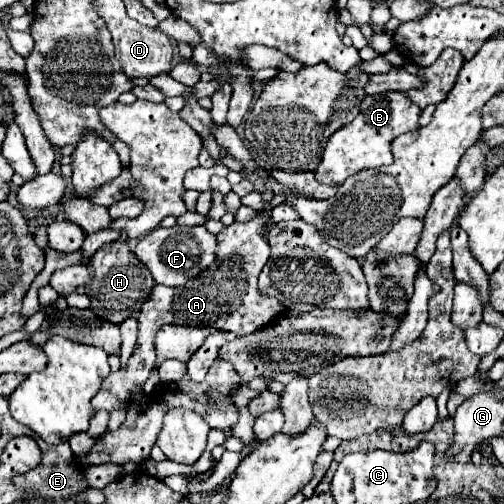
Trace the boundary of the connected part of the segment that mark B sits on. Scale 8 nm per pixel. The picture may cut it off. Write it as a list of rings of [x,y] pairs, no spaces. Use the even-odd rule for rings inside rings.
[[[381,92],[373,96],[365,96],[359,106],[359,116],[349,122],[347,126],[339,128],[327,142],[323,160],[315,170],[315,178],[321,184],[339,186],[345,182],[347,176],[353,176],[365,168],[379,168],[393,162],[391,156],[391,142],[405,132],[417,130],[421,108],[413,104],[403,92]]]

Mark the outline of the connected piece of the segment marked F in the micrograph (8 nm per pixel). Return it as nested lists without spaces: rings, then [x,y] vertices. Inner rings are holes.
[[[177,226],[155,228],[145,238],[141,238],[133,250],[133,254],[151,270],[155,284],[181,286],[181,284],[185,284],[185,280],[203,272],[201,268],[207,268],[209,264],[213,264],[213,256],[217,250],[217,238],[213,234],[209,234],[205,226],[193,226],[193,228],[179,230],[179,232],[177,230],[179,230]]]

